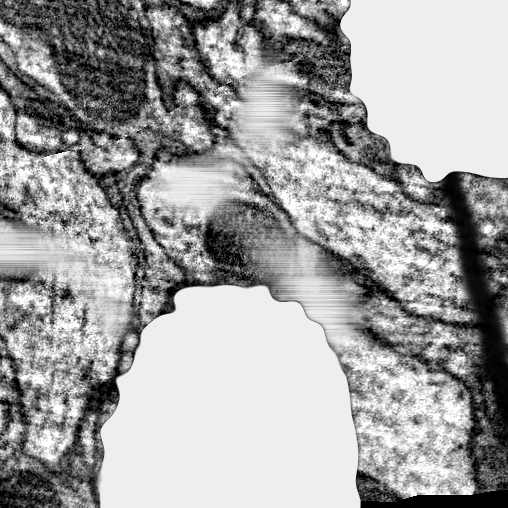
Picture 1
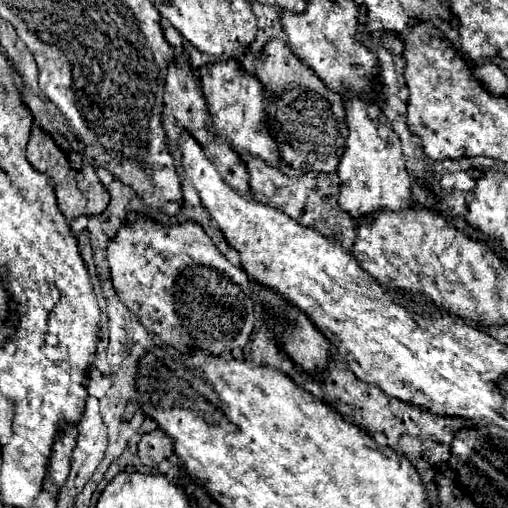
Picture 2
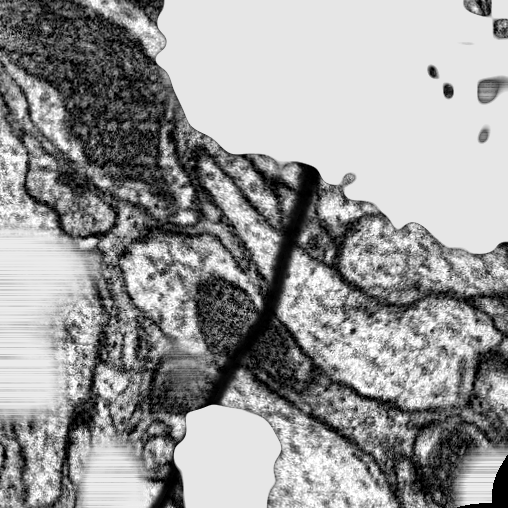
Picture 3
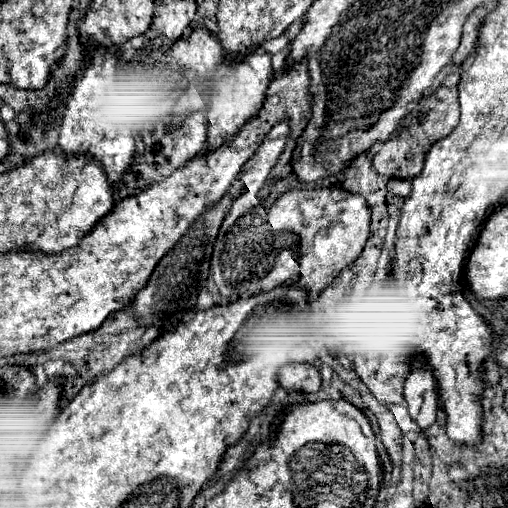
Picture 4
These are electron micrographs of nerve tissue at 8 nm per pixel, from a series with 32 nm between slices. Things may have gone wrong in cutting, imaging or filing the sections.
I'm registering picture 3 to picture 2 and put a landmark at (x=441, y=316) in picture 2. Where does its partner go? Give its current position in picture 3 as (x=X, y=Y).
(x=421, y=293)

